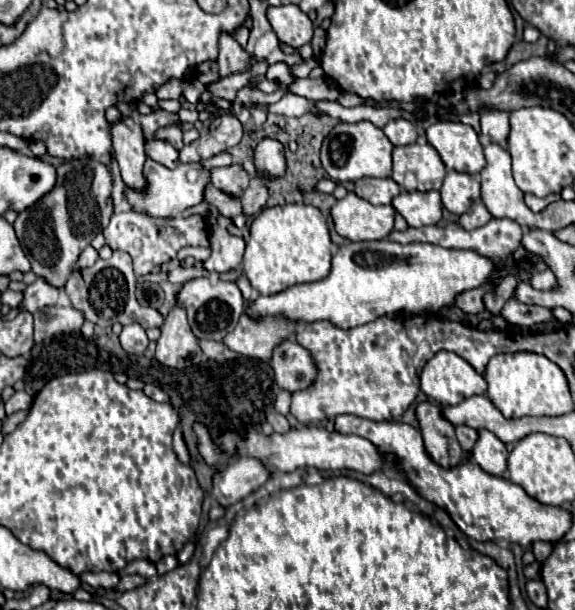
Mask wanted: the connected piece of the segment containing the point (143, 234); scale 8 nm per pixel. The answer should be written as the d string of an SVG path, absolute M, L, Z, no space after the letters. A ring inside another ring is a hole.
M114 213L110 225L102 231L106 237L106 245L110 249L126 251L134 261L134 273L148 275L164 261L174 259L182 247L210 247L208 229L200 215L190 215L190 219L158 219L144 213Z

